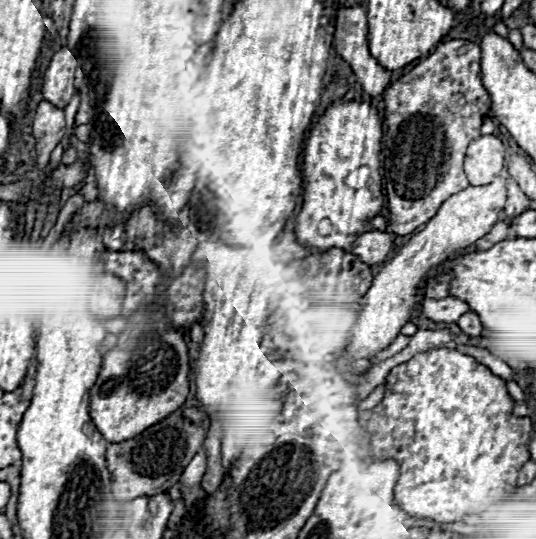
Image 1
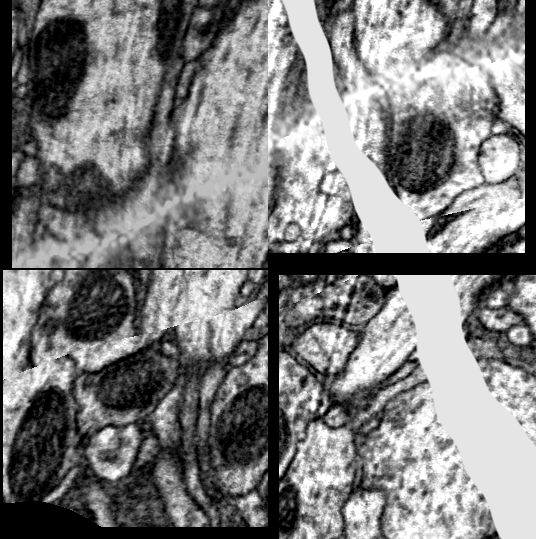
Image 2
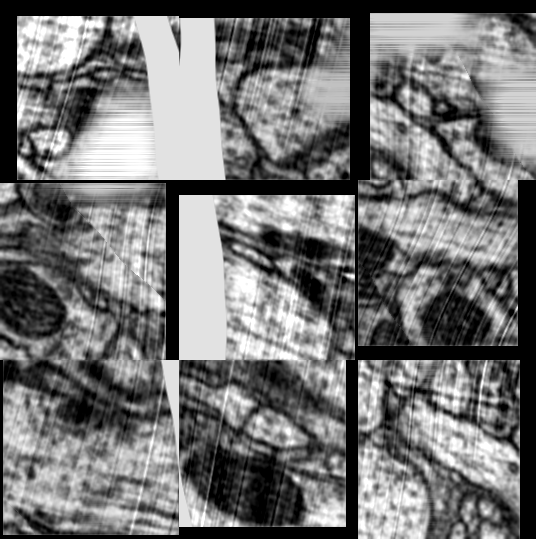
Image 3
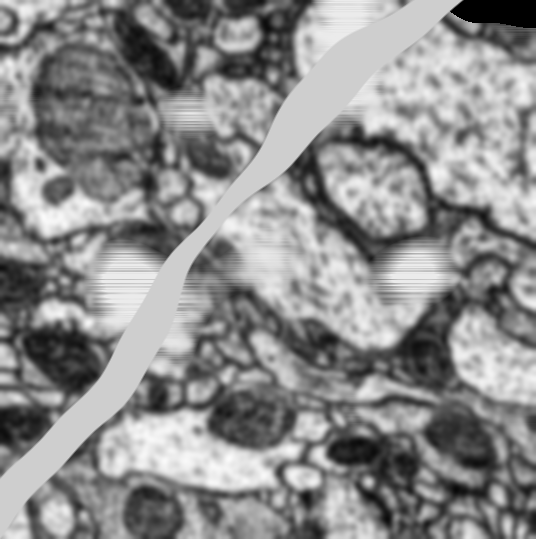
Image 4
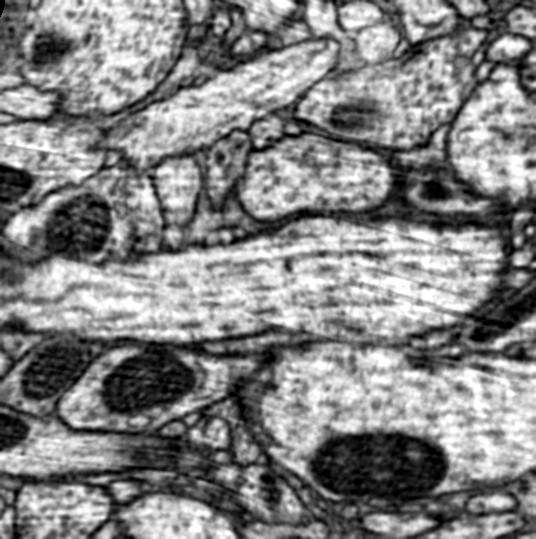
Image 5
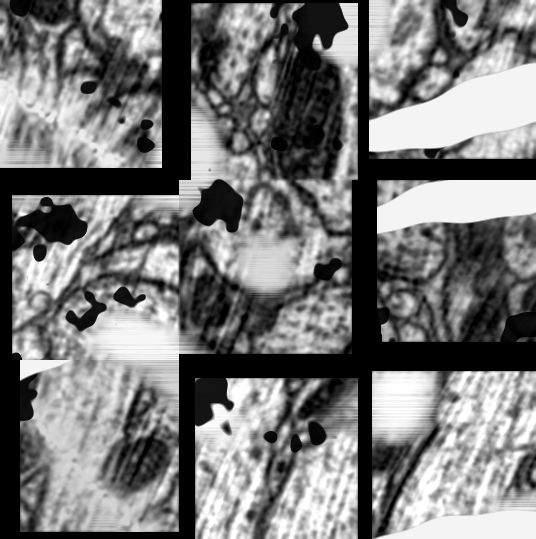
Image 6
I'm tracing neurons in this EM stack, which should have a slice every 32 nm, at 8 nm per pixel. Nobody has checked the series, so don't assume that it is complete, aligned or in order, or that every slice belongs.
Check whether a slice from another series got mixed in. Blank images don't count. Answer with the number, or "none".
4

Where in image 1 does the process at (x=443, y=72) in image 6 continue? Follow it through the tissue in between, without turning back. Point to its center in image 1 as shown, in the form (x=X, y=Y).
(x=372, y=247)

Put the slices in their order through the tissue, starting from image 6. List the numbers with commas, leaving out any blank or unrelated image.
6, 5, 3, 2, 1

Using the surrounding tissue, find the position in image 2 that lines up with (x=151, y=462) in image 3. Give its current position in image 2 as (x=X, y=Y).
(x=211, y=141)

